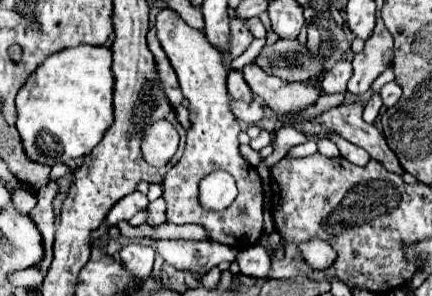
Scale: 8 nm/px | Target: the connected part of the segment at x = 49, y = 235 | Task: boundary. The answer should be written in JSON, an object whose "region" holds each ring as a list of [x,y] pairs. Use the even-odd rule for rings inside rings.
{"region":[[[56,181],[50,183],[50,185],[46,185],[38,193],[38,205],[30,213],[30,217],[34,219],[34,223],[38,225],[42,237],[44,237],[44,259],[38,265],[44,275],[46,275],[50,263],[52,263],[52,243],[54,243],[54,211],[52,211],[52,199],[56,195],[56,189],[58,189]]]}

